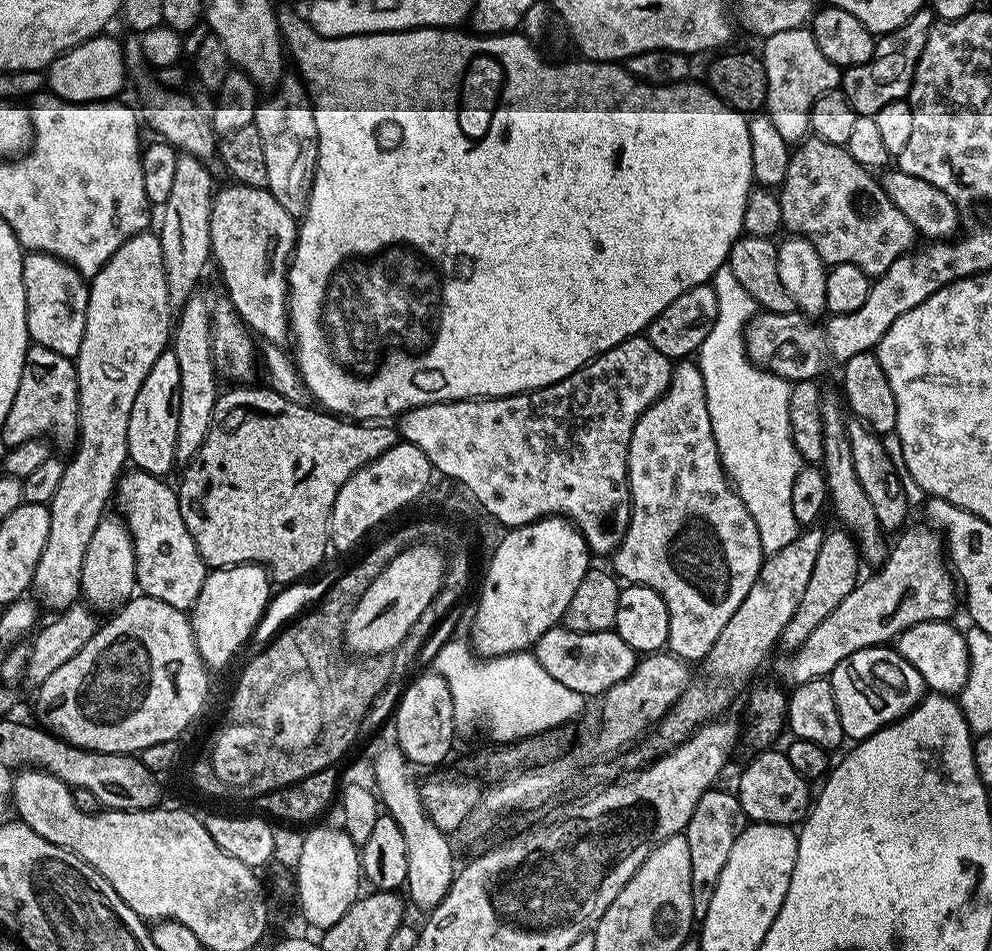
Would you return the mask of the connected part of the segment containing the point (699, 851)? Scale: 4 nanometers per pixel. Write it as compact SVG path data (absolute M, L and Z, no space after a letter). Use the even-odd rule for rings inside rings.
M713 786L706 794L702 794L702 798L698 798L698 806L694 806L694 814L690 814L688 827L682 833L690 846L693 921L699 922L706 918L714 886L718 886L718 874L722 874L722 866L726 866L726 858L730 858L730 850L745 820L740 799L736 797L735 791L723 792L720 786Z

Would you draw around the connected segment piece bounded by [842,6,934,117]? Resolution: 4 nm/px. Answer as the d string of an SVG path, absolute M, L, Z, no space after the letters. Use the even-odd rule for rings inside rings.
M927 6L919 8L906 23L898 26L898 30L885 32L877 39L870 62L862 62L862 66L843 69L842 91L857 116L876 117L882 106L890 106L890 102L898 102L907 97L914 82L918 58L922 58L922 50L926 46L926 38L933 23L932 9Z

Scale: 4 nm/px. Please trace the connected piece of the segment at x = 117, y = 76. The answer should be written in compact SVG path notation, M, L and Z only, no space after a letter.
M108 34L92 37L91 40L74 46L69 52L57 56L46 69L46 88L59 100L69 100L72 104L108 102L124 88L126 71L124 50L121 41L111 40Z

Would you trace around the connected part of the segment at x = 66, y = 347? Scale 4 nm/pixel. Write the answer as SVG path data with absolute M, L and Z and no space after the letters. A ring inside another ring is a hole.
M28 252L24 258L22 282L26 290L28 338L33 345L54 350L54 354L76 357L86 330L89 281L64 260L45 252Z

